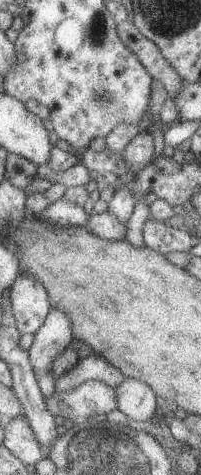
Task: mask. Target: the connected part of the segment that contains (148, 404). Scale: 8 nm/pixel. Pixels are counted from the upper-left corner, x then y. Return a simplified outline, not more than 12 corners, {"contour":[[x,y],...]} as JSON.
{"contour":[[127,378],[118,388],[118,410],[130,421],[158,413],[154,389]]}

